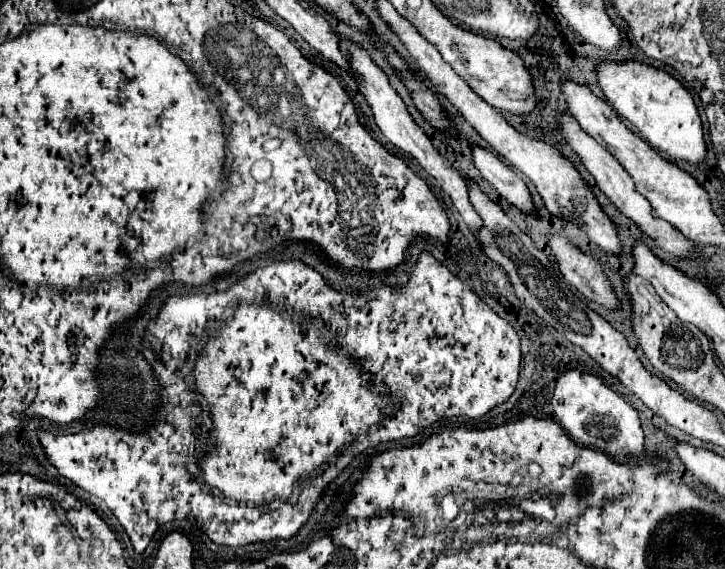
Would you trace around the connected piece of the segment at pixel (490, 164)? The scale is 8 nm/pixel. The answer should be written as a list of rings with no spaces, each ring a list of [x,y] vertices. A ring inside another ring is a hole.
[[[470,144],[470,150],[472,150],[472,158],[474,158],[476,168],[494,186],[494,190],[502,198],[506,198],[512,206],[522,210],[524,214],[534,216],[536,208],[534,208],[532,194],[528,190],[526,182],[492,152],[488,152],[476,144]]]

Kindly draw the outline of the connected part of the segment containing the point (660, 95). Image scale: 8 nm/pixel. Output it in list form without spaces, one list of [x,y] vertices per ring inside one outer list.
[[[598,62],[598,82],[614,110],[638,130],[638,134],[660,154],[700,164],[706,158],[702,122],[690,92],[670,74],[640,62]]]

